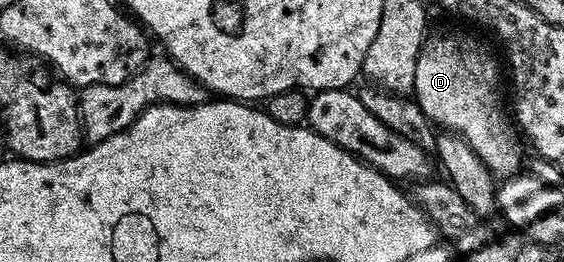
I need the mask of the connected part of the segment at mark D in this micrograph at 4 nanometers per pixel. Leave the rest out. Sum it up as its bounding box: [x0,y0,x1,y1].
[412,34,524,177]

